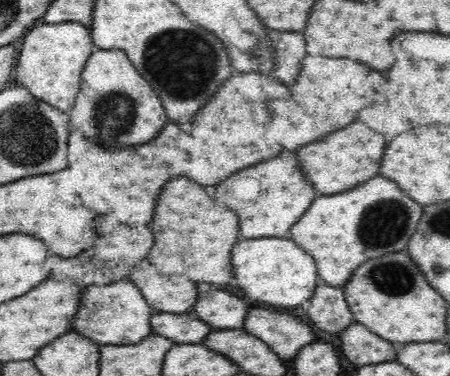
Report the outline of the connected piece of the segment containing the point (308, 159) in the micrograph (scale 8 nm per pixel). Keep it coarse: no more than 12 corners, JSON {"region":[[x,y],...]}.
{"region":[[362,122],[298,148],[333,195],[378,175],[386,140]]}

